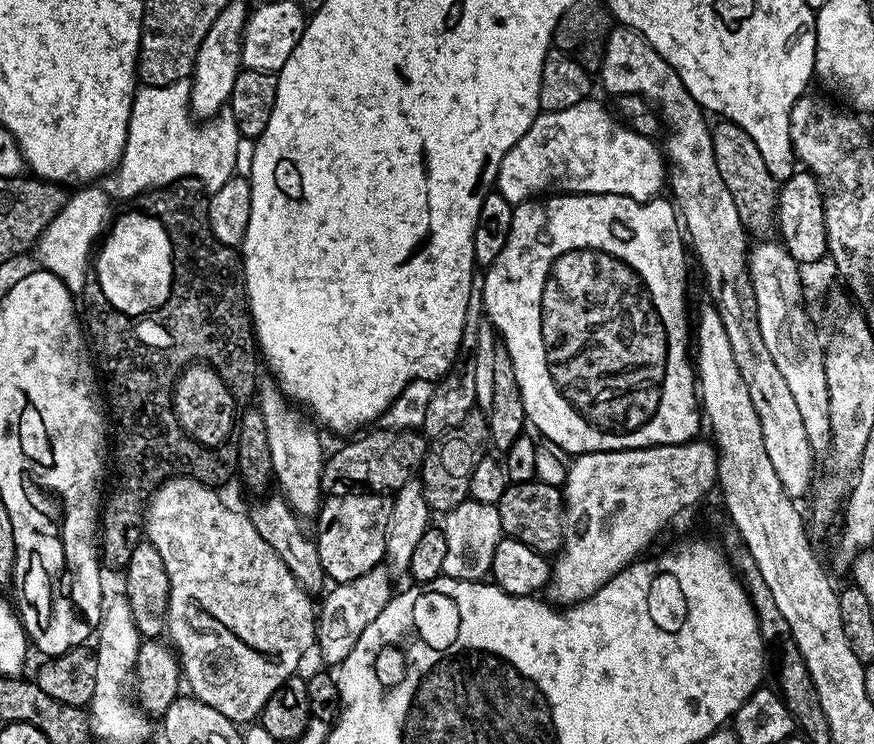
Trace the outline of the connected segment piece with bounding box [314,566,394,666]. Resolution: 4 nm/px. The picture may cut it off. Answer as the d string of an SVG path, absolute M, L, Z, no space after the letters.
M381 566L362 574L362 578L354 578L354 582L336 584L333 592L323 597L324 605L319 605L316 621L315 647L320 647L320 656L328 666L338 666L354 650L358 638L362 638L362 630L382 614L382 610L393 599L392 580L387 567Z

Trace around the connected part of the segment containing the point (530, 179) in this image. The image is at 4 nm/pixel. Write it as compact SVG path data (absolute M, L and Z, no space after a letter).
M589 98L578 102L578 106L566 106L566 110L558 110L557 112L541 111L530 126L530 130L526 130L522 134L522 138L518 138L516 145L506 154L506 158L502 158L500 169L496 175L495 187L502 194L502 198L506 198L506 202L510 202L513 206L522 204L526 200L543 197L545 194L583 194L586 196L629 196L631 200L646 201L661 195L660 187L666 184L666 160L662 155L661 149L654 145L653 137L643 136L629 128L622 119L618 118L617 113L611 107L608 108L604 104L599 104L596 98Z

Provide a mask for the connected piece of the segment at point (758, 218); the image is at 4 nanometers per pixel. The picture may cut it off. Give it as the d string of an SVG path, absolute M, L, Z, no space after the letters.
M721 119L711 125L712 145L714 146L714 162L718 162L718 174L722 174L722 182L726 182L726 190L734 198L734 206L738 206L738 214L742 218L745 229L756 238L764 238L777 227L776 197L778 181L766 170L766 162L762 162L762 150L754 146L754 138L742 130L734 122Z

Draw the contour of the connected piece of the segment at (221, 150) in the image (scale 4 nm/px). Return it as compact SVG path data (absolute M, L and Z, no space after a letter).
M189 79L162 87L141 85L137 89L132 100L126 146L116 167L120 176L116 186L118 190L114 188L114 180L110 180L110 184L102 184L103 188L110 188L120 196L128 196L138 192L146 184L158 184L188 174L197 178L209 193L214 193L237 173L242 137L232 114L222 112L203 121L202 126L194 124L196 122L191 115L190 92Z

